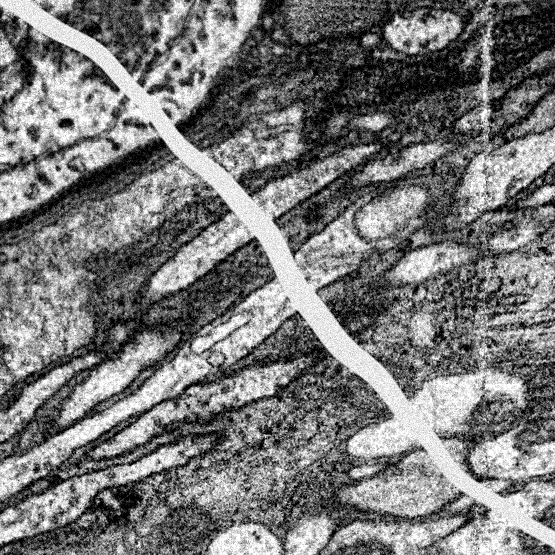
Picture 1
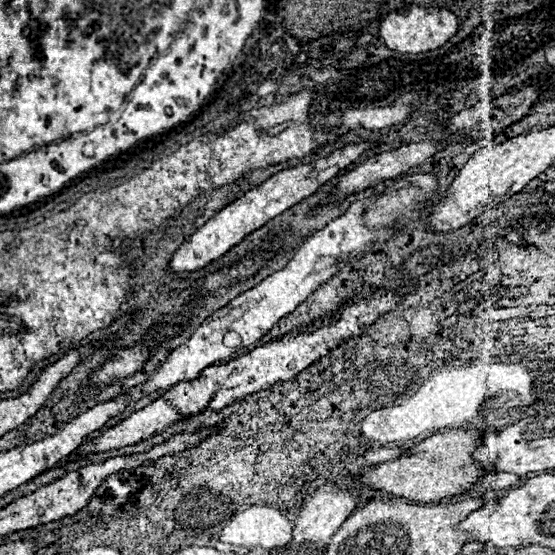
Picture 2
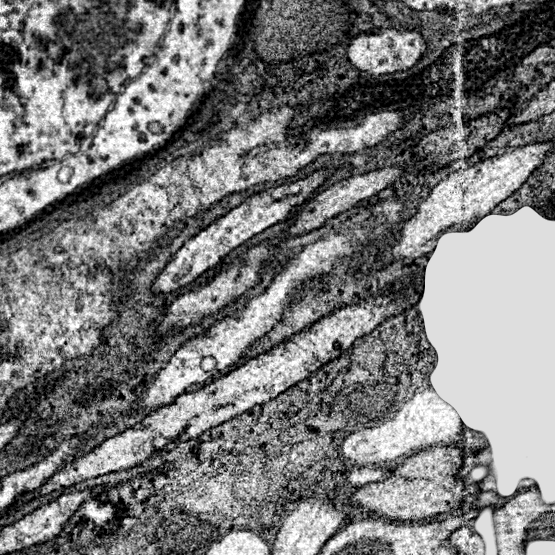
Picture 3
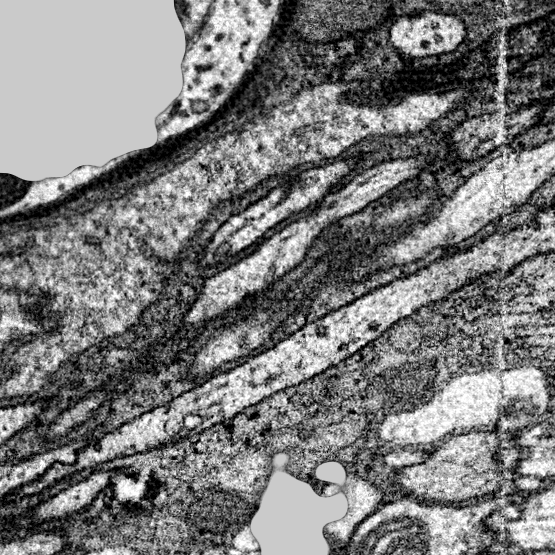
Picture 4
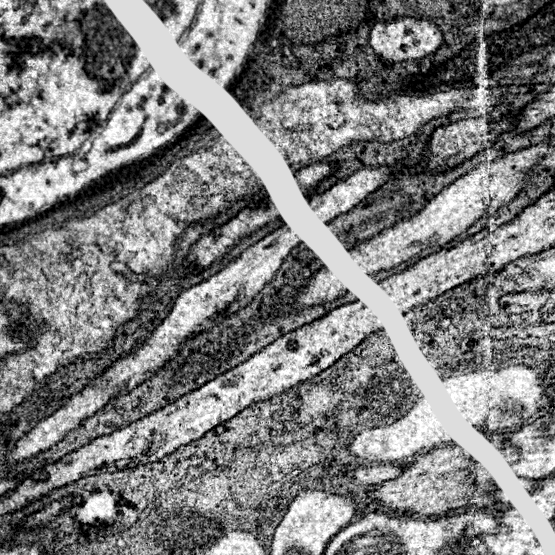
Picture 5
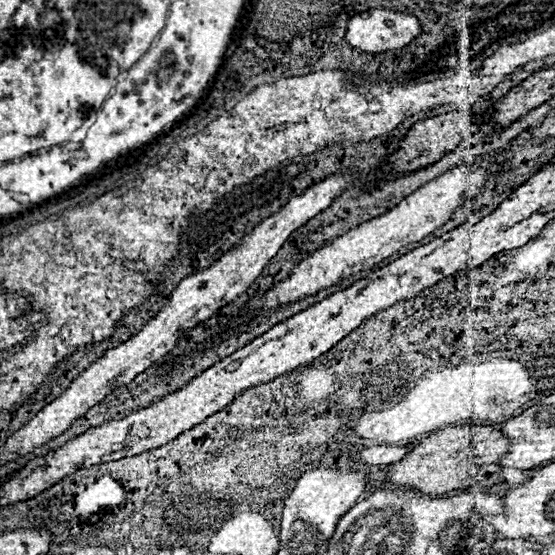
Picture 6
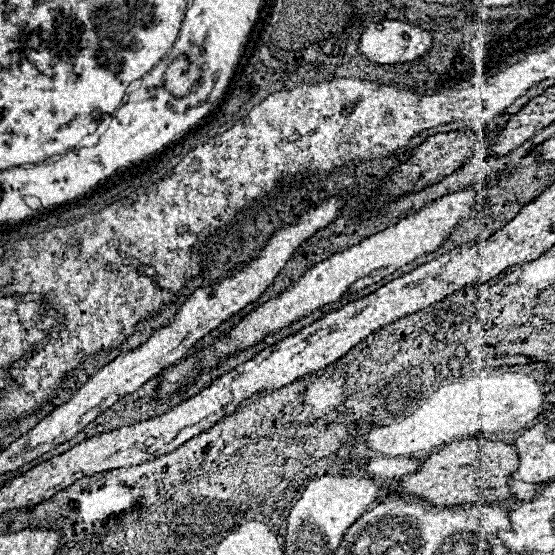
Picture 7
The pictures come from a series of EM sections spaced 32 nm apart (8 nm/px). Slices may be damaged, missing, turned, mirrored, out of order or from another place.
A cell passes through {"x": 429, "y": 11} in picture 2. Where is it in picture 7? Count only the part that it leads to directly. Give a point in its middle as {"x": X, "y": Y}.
{"x": 386, "y": 42}

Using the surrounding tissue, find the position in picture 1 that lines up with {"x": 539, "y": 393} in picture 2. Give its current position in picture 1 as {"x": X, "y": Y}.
{"x": 536, "y": 400}

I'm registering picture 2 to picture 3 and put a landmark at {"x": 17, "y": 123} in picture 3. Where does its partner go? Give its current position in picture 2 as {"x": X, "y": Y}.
{"x": 44, "y": 96}

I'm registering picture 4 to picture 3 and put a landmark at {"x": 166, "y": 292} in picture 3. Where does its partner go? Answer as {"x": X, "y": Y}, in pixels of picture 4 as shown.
{"x": 204, "y": 269}

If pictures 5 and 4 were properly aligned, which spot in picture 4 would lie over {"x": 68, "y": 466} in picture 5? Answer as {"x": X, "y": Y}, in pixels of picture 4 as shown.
{"x": 96, "y": 449}

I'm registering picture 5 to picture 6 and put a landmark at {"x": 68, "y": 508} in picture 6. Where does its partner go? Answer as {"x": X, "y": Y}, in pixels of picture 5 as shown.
{"x": 64, "y": 520}

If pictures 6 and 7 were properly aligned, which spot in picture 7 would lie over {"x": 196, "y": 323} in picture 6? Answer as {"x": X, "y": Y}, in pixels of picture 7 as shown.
{"x": 205, "y": 331}

